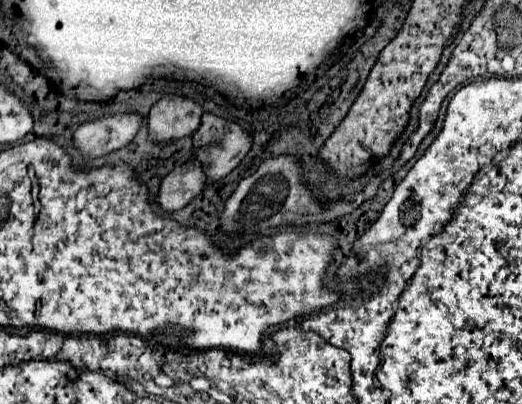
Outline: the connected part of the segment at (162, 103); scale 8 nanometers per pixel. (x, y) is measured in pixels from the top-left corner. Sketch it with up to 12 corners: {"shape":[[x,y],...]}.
{"shape":[[165,95],[149,111],[153,141],[199,129],[203,107]]}

